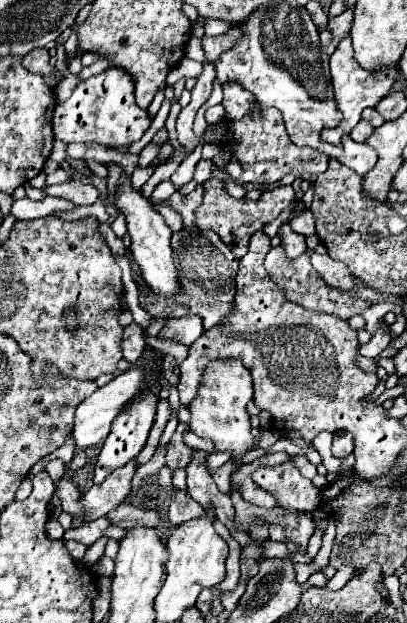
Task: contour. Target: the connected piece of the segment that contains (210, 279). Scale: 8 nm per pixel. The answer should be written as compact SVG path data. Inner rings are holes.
M183 229L173 233L171 247L175 267L179 271L179 281L185 293L177 299L161 299L155 293L149 293L147 297L141 297L139 303L145 307L145 311L149 311L151 317L183 317L195 313L203 319L205 331L209 331L211 327L219 325L231 313L231 309L235 309L235 275L239 261L231 249L211 231Z

